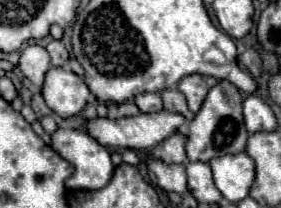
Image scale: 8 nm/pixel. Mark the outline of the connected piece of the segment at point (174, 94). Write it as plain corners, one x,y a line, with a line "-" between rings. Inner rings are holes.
165,89
165,91
161,91
161,99
163,99
163,107
167,111
183,115
187,121
193,119
193,113
187,109
187,103
185,103
181,91
177,91
177,89

